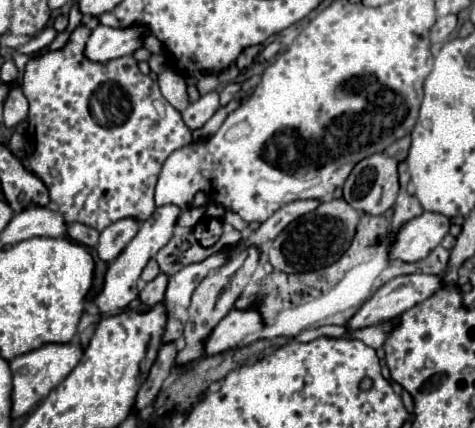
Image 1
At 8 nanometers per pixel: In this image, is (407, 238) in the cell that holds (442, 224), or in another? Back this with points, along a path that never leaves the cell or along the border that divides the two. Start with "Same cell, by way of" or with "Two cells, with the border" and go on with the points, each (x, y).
Same cell, by way of (424, 228)

